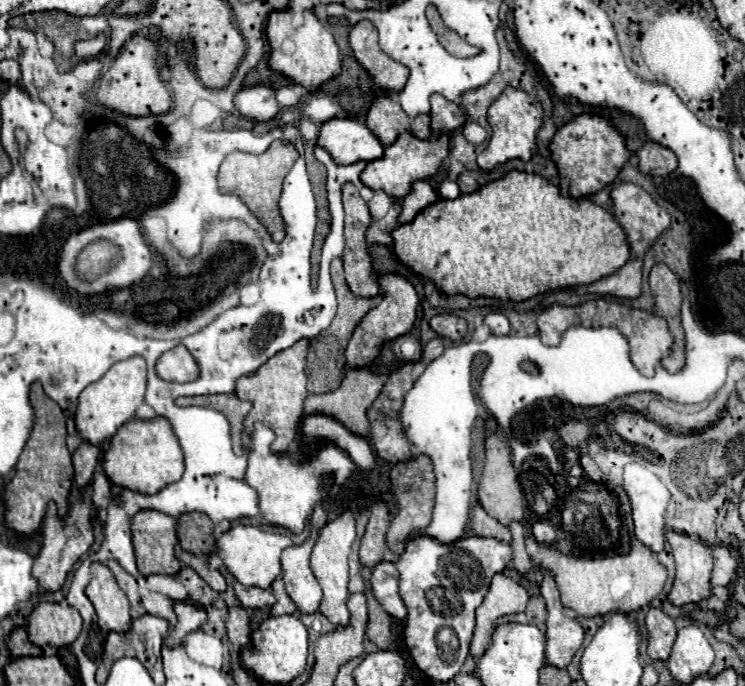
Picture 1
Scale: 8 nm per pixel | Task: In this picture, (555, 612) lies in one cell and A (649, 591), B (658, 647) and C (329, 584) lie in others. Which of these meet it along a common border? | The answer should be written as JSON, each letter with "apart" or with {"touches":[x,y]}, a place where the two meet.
{"A":{"touches":[559,594]},"B":"apart","C":"apart"}

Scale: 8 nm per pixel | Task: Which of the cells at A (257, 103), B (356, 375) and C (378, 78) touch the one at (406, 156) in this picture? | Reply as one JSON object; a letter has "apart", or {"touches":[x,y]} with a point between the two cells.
{"A":"apart","B":"apart","C":"apart"}

